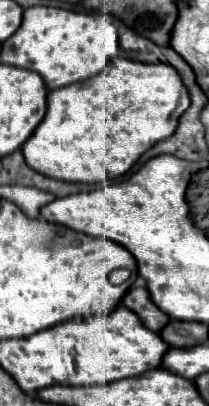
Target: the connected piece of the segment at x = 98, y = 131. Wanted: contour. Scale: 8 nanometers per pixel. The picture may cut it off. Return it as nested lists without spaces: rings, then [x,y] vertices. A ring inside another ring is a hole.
[[[113,58],[97,76],[51,90],[47,94],[47,114],[33,136],[23,144],[25,162],[39,174],[65,182],[105,182],[125,174],[137,158],[159,140],[169,138],[179,124],[179,116],[189,108],[189,92],[181,84],[175,68],[165,64],[143,64],[127,58]]]

